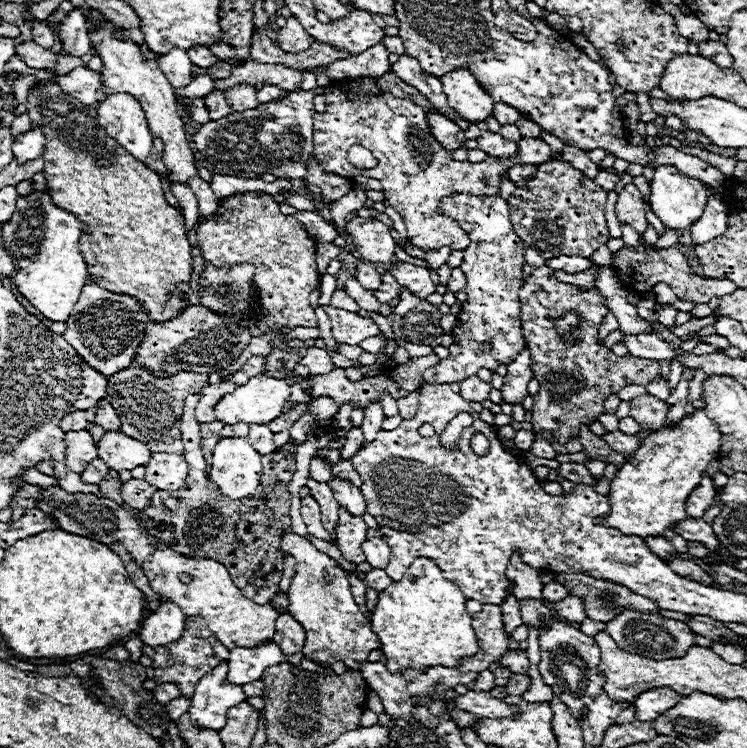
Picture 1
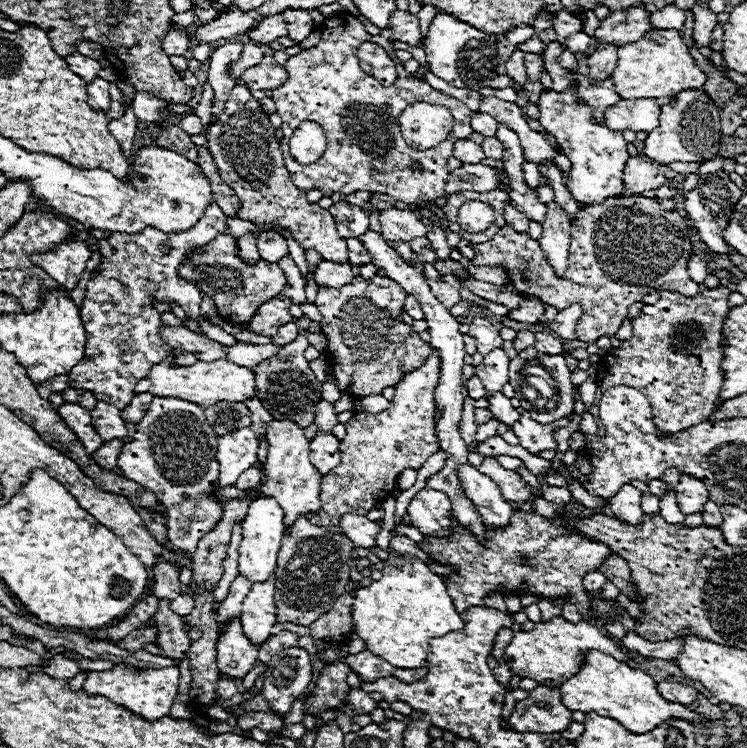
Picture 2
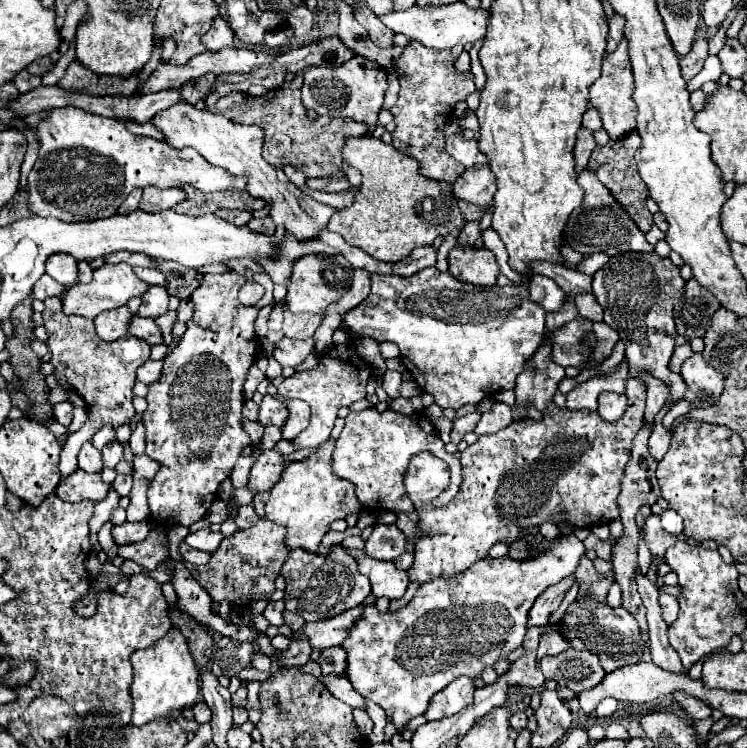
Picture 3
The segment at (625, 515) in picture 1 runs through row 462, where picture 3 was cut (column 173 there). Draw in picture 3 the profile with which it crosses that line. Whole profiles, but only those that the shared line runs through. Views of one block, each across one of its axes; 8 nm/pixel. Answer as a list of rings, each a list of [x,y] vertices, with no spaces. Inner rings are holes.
[[[172,626],[170,632],[160,640],[156,640],[150,648],[136,650],[130,656],[130,662],[134,668],[134,682],[130,686],[130,694],[134,702],[134,714],[132,714],[134,726],[144,726],[152,718],[168,716],[170,710],[190,708],[198,700],[200,674],[192,660],[188,640],[176,626]]]

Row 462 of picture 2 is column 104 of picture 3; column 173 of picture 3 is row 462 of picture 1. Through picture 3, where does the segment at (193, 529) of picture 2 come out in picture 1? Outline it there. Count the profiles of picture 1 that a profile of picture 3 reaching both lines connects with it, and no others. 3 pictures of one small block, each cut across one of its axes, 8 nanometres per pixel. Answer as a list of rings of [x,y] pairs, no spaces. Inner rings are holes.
[[[154,452],[146,464],[146,482],[158,490],[180,490],[188,476],[188,462],[182,454]]]

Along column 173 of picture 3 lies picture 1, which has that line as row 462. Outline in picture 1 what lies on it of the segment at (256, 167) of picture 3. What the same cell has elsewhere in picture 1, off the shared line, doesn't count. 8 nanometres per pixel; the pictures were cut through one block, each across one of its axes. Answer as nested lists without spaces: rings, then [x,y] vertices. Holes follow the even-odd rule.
[[[108,430],[98,442],[98,458],[102,458],[112,470],[132,470],[144,466],[150,460],[150,450],[140,440],[126,436],[124,432]]]

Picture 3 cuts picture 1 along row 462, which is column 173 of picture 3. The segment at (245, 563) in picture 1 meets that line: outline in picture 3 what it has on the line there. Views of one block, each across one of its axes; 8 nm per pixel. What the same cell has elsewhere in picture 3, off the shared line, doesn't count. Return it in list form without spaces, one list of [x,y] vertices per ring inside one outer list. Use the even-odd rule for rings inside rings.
[[[146,186],[144,188],[144,196],[142,196],[138,208],[144,210],[144,212],[162,212],[162,210],[168,210],[168,208],[176,206],[184,198],[186,198],[186,192],[182,188],[160,190],[160,188]],[[154,260],[158,264],[158,270],[166,276],[166,290],[170,296],[178,296],[180,300],[190,298],[190,294],[200,286],[202,274],[198,270],[184,268],[180,264]]]

